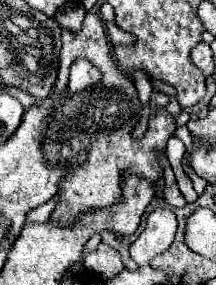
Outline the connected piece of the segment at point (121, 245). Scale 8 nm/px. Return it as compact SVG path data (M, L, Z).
M103 233L103 243L115 247L119 253L121 253L121 259L125 263L125 269L137 269L137 263L131 259L129 255L129 245L133 243L133 239L137 237L139 233L135 235L125 235L125 237L113 237L113 233Z

